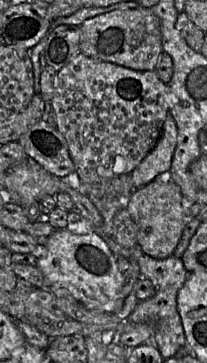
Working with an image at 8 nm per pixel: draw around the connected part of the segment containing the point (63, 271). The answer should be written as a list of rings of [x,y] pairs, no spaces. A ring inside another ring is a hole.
[[[68,229],[56,230],[47,243],[38,248],[37,268],[49,287],[66,289],[70,295],[89,310],[114,313],[124,286],[117,256],[97,231],[76,234]]]

